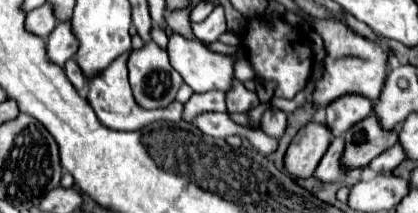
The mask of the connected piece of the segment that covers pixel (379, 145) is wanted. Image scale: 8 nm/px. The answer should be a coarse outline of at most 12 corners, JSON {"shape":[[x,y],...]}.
{"shape":[[375,114],[345,134],[345,168],[367,166],[397,142]]}

